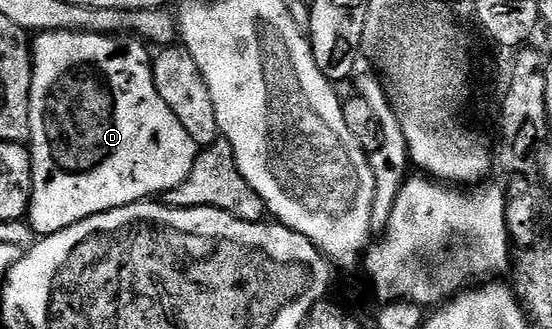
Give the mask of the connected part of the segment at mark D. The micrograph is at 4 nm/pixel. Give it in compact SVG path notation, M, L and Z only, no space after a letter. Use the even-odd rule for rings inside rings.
M40 32L34 37L31 45L33 82L31 83L31 139L29 141L33 190L31 191L29 223L36 237L52 236L54 232L65 230L90 216L158 197L164 192L181 186L181 182L185 182L193 170L197 146L193 142L193 138L189 138L185 126L181 126L177 114L173 114L173 110L169 110L169 106L165 106L161 94L157 94L157 86L153 82L153 70L151 69L153 56L147 51L149 51L148 45L130 34L106 36L96 32Z

